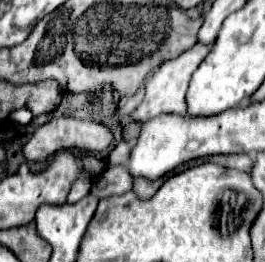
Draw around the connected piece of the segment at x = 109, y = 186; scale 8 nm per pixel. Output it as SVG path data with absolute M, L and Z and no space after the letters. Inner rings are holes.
M110 167L106 169L92 185L92 195L98 199L112 197L112 195L122 195L132 189L132 177L126 167Z

